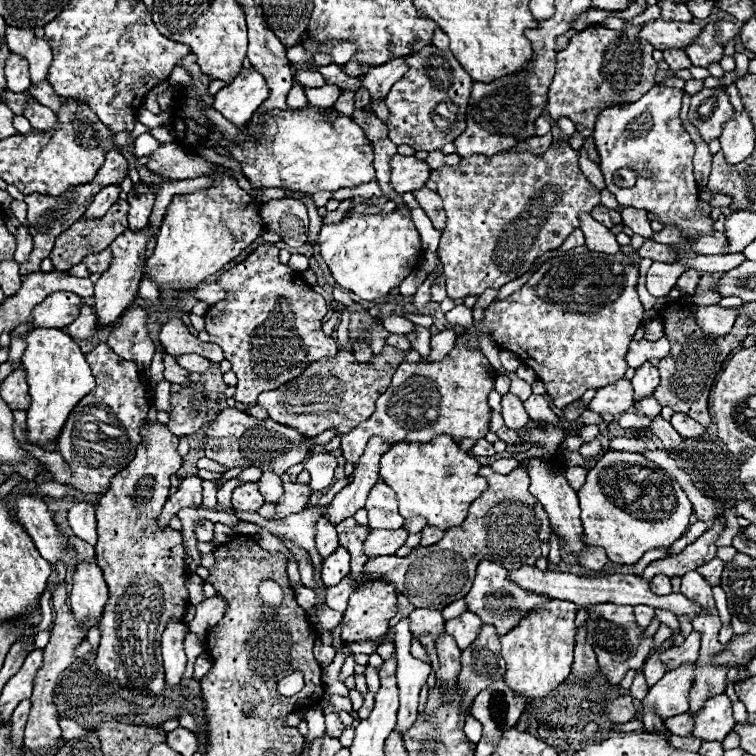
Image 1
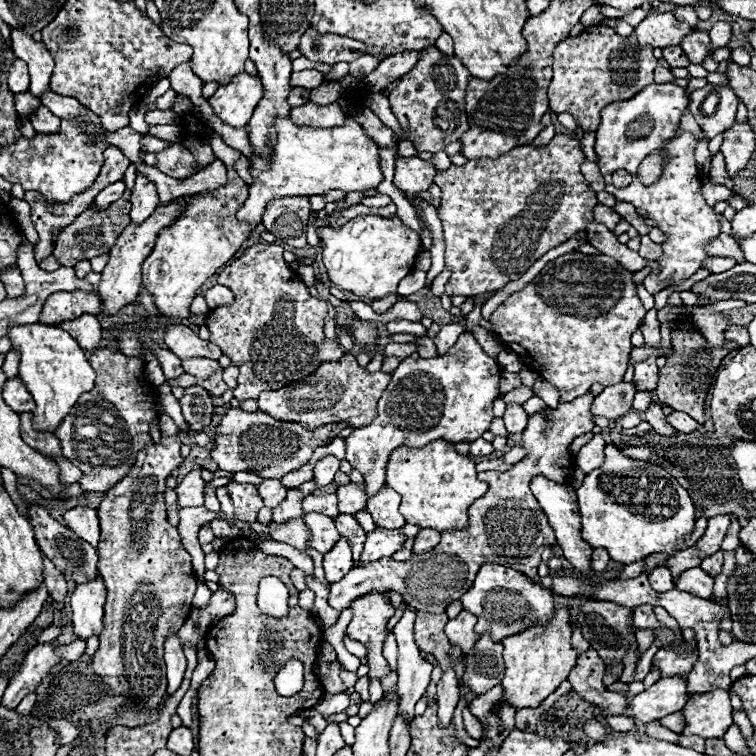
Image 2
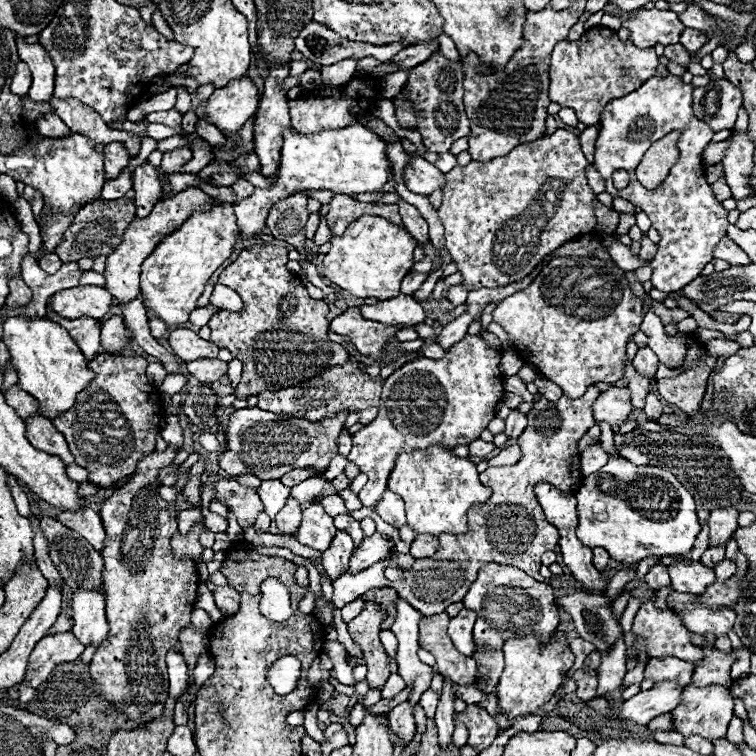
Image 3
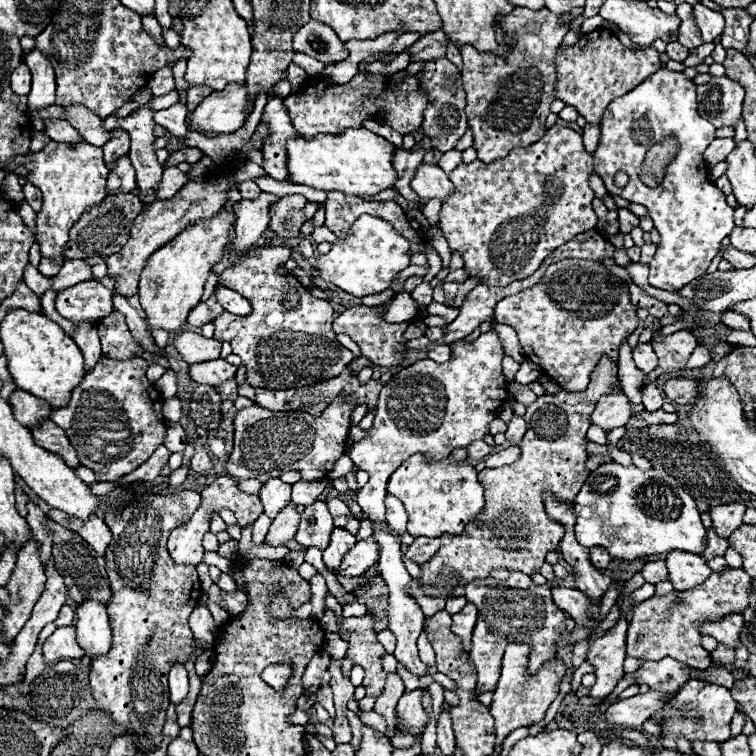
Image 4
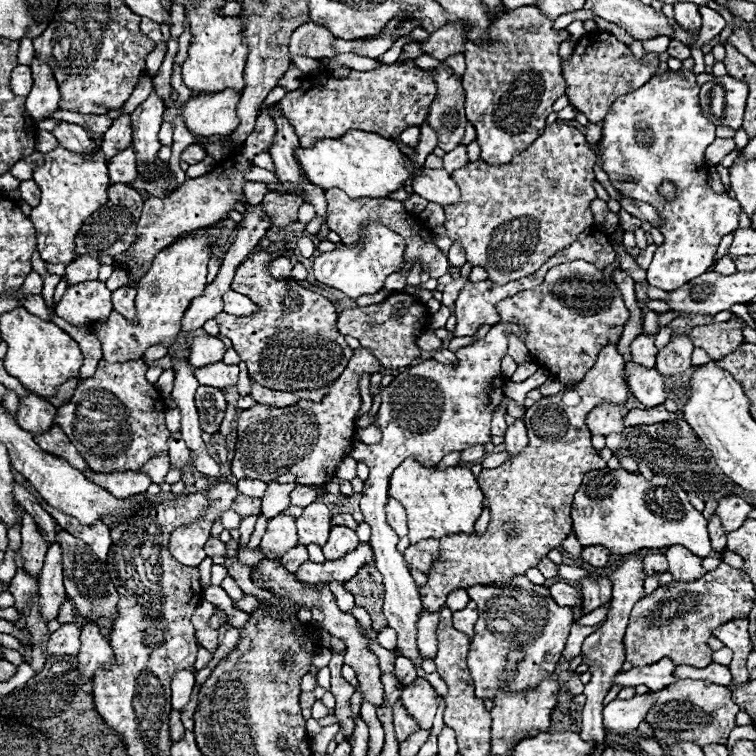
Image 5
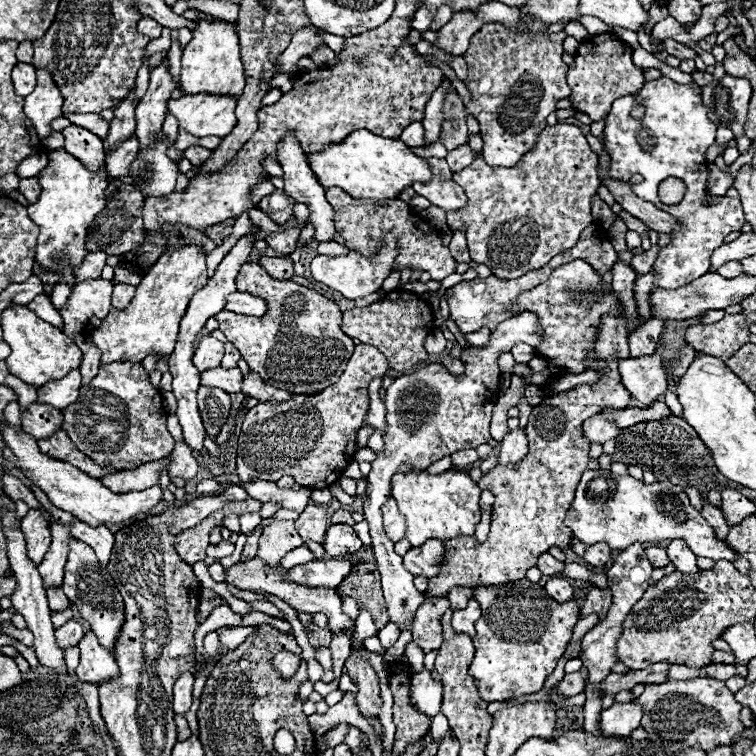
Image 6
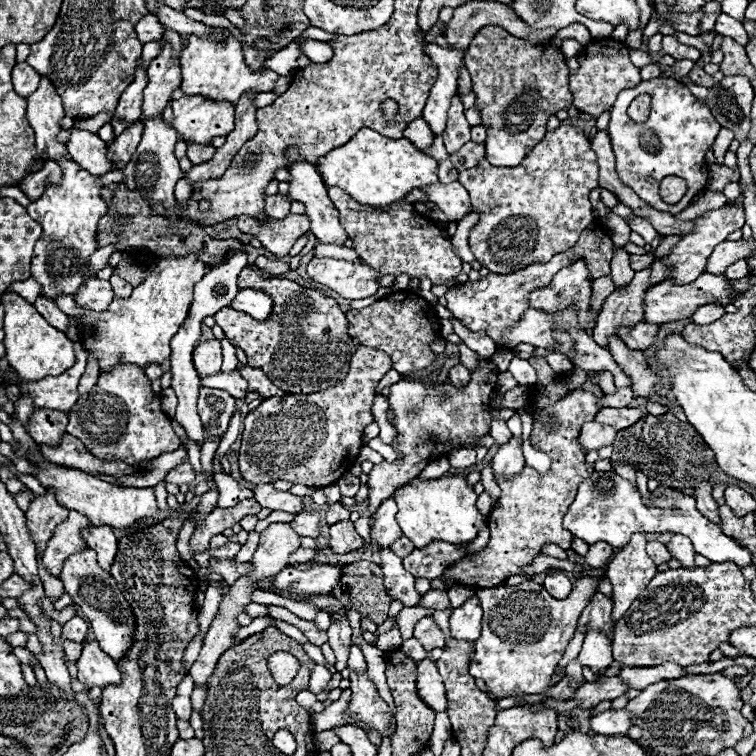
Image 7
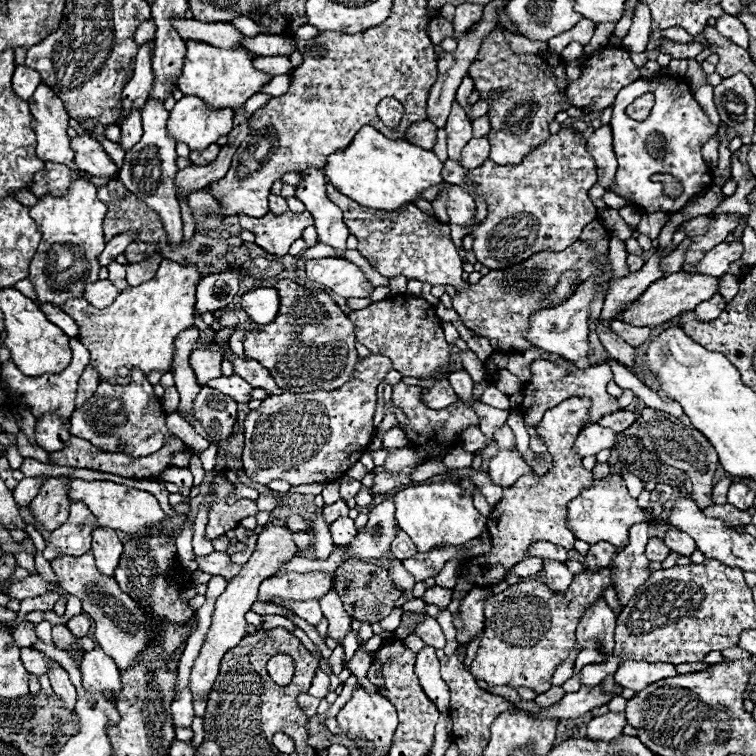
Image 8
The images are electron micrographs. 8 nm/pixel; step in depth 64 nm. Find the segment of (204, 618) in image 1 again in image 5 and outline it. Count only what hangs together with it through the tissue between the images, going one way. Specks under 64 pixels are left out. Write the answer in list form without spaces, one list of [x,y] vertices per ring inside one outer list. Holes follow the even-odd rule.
[[[246,594],[242,600],[236,600],[236,604],[244,612],[254,612],[254,610],[260,608],[260,600],[256,596],[250,596],[250,594]]]

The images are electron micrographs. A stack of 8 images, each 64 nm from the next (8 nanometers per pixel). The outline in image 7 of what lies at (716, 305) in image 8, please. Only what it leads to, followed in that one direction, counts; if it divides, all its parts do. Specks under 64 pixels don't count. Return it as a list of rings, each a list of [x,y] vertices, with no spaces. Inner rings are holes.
[[[704,304],[704,306],[698,306],[698,310],[692,314],[692,322],[708,324],[718,320],[722,314],[724,314],[724,304]]]

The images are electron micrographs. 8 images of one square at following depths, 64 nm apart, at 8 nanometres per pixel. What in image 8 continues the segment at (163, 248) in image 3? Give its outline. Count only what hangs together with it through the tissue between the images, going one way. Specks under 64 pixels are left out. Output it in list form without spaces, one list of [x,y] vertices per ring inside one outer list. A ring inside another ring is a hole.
[[[162,260],[156,276],[136,288],[122,292],[108,308],[94,308],[84,298],[72,298],[64,304],[64,312],[70,314],[80,326],[78,340],[90,350],[90,366],[100,374],[100,380],[110,384],[126,384],[130,376],[120,376],[118,368],[134,366],[144,376],[158,370],[170,372],[174,362],[174,340],[186,328],[194,324],[194,284],[198,270],[194,266],[180,266],[172,260]]]

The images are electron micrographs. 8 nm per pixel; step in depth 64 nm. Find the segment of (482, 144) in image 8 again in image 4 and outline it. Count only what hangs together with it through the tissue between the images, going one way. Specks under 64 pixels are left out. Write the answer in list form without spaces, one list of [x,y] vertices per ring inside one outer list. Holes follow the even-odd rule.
[[[450,150],[450,152],[444,152],[444,156],[438,160],[438,166],[450,174],[458,164],[462,164],[462,152],[460,150]]]

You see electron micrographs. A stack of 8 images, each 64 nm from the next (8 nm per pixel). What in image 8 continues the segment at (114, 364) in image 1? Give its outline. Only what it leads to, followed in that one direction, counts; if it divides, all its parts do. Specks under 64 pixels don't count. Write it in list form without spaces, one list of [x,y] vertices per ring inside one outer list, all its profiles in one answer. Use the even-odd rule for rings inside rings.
[[[120,368],[120,374],[130,374],[130,384],[112,386],[108,382],[100,382],[96,394],[82,408],[76,408],[70,416],[70,432],[110,452],[118,448],[118,444],[126,444],[126,452],[130,452],[132,456],[154,454],[164,446],[166,436],[170,436],[168,426],[164,422],[162,404],[158,402],[154,388],[146,380],[146,376],[142,376],[142,372]]]

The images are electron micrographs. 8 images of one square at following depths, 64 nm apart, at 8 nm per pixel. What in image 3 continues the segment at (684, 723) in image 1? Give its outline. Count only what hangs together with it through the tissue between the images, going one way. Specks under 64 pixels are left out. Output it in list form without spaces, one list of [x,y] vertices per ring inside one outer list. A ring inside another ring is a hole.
[[[662,714],[662,716],[656,716],[654,720],[648,722],[648,730],[652,730],[652,732],[656,732],[656,730],[672,730],[670,724],[672,724],[670,716],[668,714]]]

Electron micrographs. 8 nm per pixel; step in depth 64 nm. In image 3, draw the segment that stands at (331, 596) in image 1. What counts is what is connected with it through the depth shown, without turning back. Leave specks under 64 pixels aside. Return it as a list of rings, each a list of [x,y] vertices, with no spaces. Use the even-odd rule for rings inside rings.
[[[592,384],[584,396],[568,398],[562,396],[556,402],[546,398],[538,398],[528,410],[528,426],[524,434],[518,438],[518,446],[522,448],[522,458],[514,466],[502,468],[486,468],[480,474],[480,482],[492,490],[486,504],[474,506],[468,512],[468,532],[466,534],[442,534],[440,548],[432,558],[416,560],[410,572],[404,572],[402,582],[388,582],[384,576],[386,562],[378,562],[372,568],[366,568],[358,574],[342,574],[338,576],[334,586],[334,606],[342,608],[352,600],[360,598],[364,592],[372,588],[394,588],[402,598],[406,598],[418,612],[424,616],[434,616],[444,612],[448,604],[460,602],[470,584],[476,580],[482,566],[496,562],[508,564],[524,570],[528,576],[536,580],[544,580],[538,570],[542,566],[540,556],[546,550],[554,550],[560,534],[542,514],[542,506],[534,494],[534,486],[538,482],[548,482],[560,492],[574,494],[582,486],[582,470],[580,470],[580,452],[578,440],[592,426],[592,404],[602,392]],[[516,506],[516,508],[512,508]],[[432,560],[432,562],[430,562]]]

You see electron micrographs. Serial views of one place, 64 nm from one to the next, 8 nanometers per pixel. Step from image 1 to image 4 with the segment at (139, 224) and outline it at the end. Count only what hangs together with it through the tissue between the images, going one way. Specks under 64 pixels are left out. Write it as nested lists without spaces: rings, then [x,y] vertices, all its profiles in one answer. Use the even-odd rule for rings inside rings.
[[[144,106],[136,112],[132,112],[130,116],[126,116],[126,118],[108,116],[106,120],[102,120],[102,126],[106,130],[122,128],[122,130],[130,132],[130,138],[132,138],[130,160],[132,160],[132,166],[136,170],[136,184],[138,184],[138,190],[140,190],[142,204],[154,202],[154,190],[152,188],[158,186],[162,172],[164,172],[164,166],[156,160],[154,114],[156,114],[156,110]]]

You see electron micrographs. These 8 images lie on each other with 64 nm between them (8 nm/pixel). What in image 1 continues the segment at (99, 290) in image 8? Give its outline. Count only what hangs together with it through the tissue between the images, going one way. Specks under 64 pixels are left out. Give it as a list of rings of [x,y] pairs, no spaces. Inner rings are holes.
[[[54,292],[34,308],[32,328],[64,328],[78,318],[80,306],[86,300],[72,292]]]

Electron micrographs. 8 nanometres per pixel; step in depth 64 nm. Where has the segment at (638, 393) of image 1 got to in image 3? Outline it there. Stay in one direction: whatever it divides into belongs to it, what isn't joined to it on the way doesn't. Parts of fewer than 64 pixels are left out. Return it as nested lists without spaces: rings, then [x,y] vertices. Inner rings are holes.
[[[646,346],[646,348],[640,348],[640,350],[636,352],[632,364],[634,364],[634,368],[636,368],[642,376],[654,378],[656,368],[658,368],[658,358],[656,358],[656,354]]]

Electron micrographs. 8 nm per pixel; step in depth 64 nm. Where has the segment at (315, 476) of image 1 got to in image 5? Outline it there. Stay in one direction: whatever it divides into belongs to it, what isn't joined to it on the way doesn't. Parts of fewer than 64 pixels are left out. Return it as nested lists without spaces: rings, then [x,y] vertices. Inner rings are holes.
[[[348,456],[342,460],[342,464],[336,470],[336,478],[340,480],[354,480],[356,478],[356,462]]]

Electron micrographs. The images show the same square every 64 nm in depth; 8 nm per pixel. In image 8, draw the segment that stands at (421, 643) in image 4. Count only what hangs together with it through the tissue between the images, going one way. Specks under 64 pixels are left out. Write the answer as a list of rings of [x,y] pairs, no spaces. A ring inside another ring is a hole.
[[[434,586],[434,588],[428,588],[422,598],[428,602],[428,605],[436,605],[440,609],[447,609],[452,599],[452,593],[452,589]],[[426,618],[416,628],[416,634],[424,640],[426,646],[434,646],[434,648],[444,648],[446,646],[446,638],[444,638],[440,625],[434,618]]]

